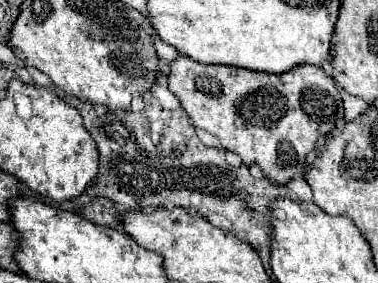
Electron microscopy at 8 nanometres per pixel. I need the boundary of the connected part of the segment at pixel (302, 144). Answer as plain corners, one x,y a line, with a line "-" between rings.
186,55
178,57
170,67
172,67
172,73
168,75
170,91
180,99
192,123
218,137
222,147
226,151
240,155
240,159
246,165
258,165
262,173
276,185
288,185
288,181
302,177
306,157
308,153
316,151
320,139
324,139
326,137
324,133
328,133
326,129
334,129
336,125
346,125
340,91
336,87
310,87
310,73
324,73
324,69
320,67
306,65
306,67
296,67
286,75
266,75
228,65
204,65
194,59
188,59

